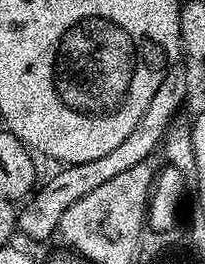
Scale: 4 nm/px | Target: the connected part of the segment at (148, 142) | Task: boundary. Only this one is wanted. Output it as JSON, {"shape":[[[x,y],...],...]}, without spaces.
{"shape":[[[177,65],[170,66],[163,81],[159,81],[159,89],[155,89],[155,97],[151,97],[151,105],[147,105],[143,117],[139,117],[139,125],[135,125],[135,129],[131,129],[131,134],[118,147],[111,149],[111,153],[107,153],[107,157],[95,157],[95,161],[83,161],[62,166],[58,175],[51,176],[45,184],[42,182],[32,192],[28,202],[24,204],[26,207],[20,208],[17,217],[17,231],[25,234],[29,239],[47,238],[52,231],[54,234],[60,228],[63,213],[67,213],[67,209],[71,205],[75,205],[75,201],[79,201],[79,197],[87,197],[87,193],[99,189],[99,185],[111,181],[111,177],[116,177],[118,173],[132,169],[134,165],[150,162],[154,158],[153,150],[157,146],[158,150],[166,142],[167,136],[174,126],[174,124],[172,125],[173,118],[176,117],[177,110],[184,105],[188,95],[188,73]]]}

